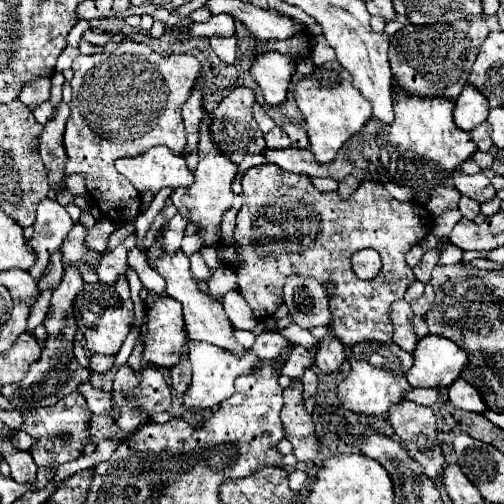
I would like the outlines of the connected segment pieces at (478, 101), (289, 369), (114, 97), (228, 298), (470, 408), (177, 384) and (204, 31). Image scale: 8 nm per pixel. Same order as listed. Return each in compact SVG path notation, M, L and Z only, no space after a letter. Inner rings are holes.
M470 84L464 86L462 94L456 100L456 108L454 108L454 122L460 130L474 130L480 122L486 120L490 108L488 108L488 100Z
M294 346L292 352L288 354L286 362L280 364L278 370L280 370L280 374L286 374L290 378L300 378L304 374L304 370L310 366L314 366L314 358L310 356L310 352L302 346Z
M124 40L112 52L92 54L92 56L76 56L72 62L74 78L72 78L72 102L70 102L70 118L64 130L64 146L68 154L66 174L82 174L86 178L86 190L92 196L100 214L114 224L132 222L142 210L142 198L138 190L129 180L124 178L114 166L120 156L138 156L140 152L148 152L152 146L168 146L176 154L184 154L186 132L180 116L180 108L188 98L188 92L200 72L200 62L196 56L188 54L156 54L148 44Z
M230 290L224 296L224 310L232 322L232 326L242 328L242 330L254 330L258 320L254 318L250 306L246 304L246 300L240 296L238 290Z
M458 378L452 386L448 386L448 396L454 406L466 412L476 412L476 414L488 412L488 406L484 406L484 398L480 398L478 390L462 378Z
M184 358L178 366L170 368L170 382L174 386L174 390L178 390L180 394L184 394L192 382L192 368L188 358Z
M218 14L212 16L208 22L192 22L188 28L190 36L234 36L236 28L234 28L234 18L228 14Z

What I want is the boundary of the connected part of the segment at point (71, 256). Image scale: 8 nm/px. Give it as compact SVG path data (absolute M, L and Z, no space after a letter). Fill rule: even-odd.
M74 226L72 232L66 236L62 248L62 262L64 262L64 270L70 270L70 268L76 268L74 266L74 260L82 260L86 262L92 270L96 270L102 254L100 252L94 252L92 248L88 248L86 244L86 228L84 226Z

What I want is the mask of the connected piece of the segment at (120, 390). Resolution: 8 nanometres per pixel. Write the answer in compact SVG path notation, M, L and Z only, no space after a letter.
M124 364L118 368L116 378L114 378L114 390L112 390L112 404L116 406L118 418L114 424L124 432L130 434L132 430L138 430L142 424L150 422L154 414L166 412L172 402L172 392L170 386L164 378L164 372L156 366L144 366L142 370L134 372L130 364Z

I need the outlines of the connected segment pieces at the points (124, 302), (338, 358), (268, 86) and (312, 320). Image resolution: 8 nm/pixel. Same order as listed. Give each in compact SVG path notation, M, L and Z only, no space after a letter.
M118 278L114 286L104 284L84 284L80 294L74 300L74 316L78 332L84 338L84 346L96 354L116 356L134 326L134 304L130 300L130 288L126 278Z
M336 336L320 340L320 348L318 348L318 354L316 354L318 372L322 372L322 374L338 372L344 360L346 360L346 348Z
M268 52L264 56L254 58L250 72L256 84L262 88L266 104L280 106L286 100L288 84L292 82L296 64L288 56L282 56L278 52Z
M290 276L284 284L284 302L300 328L310 330L316 326L330 326L326 292L314 278Z

